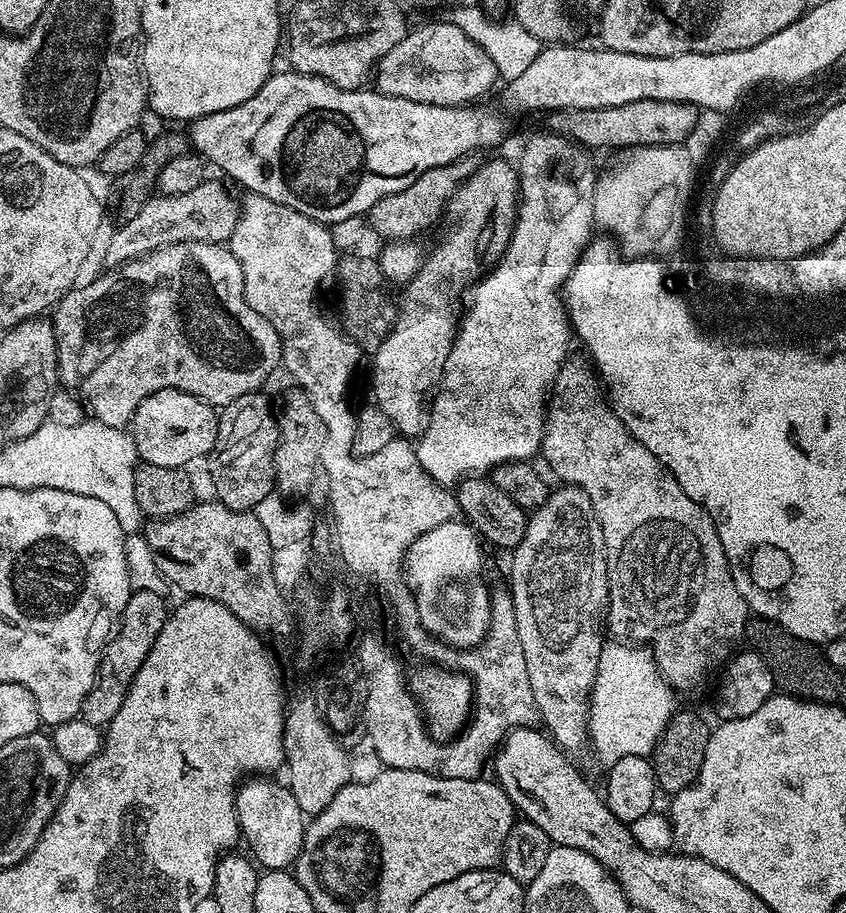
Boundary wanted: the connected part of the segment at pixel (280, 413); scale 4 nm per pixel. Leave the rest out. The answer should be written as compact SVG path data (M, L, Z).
M289 387L289 392L280 396L280 404L275 409L276 425L278 426L278 446L274 454L274 470L276 471L275 491L284 498L290 496L304 496L312 488L316 476L318 480L318 469L320 468L320 455L322 454L322 438L326 438L326 430L322 427L322 418L318 418L318 410L310 402L302 388Z

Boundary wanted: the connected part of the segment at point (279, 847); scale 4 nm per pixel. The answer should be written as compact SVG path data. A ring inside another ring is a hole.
M262 778L260 782L241 785L237 789L236 817L240 823L243 843L248 843L247 851L251 859L264 870L288 870L293 867L304 841L306 813L294 802L294 794L283 783L275 784L272 778Z

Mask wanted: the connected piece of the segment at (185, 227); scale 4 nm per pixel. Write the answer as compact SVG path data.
M212 178L205 179L203 184L194 186L186 194L174 194L173 196L153 195L151 200L134 214L127 222L119 225L120 229L108 240L108 245L104 248L104 260L108 263L109 269L118 268L122 264L127 264L130 260L136 260L139 256L155 252L158 248L163 248L165 244L177 244L178 242L206 242L207 244L224 244L231 241L234 226L240 217L238 204L232 201L232 196Z

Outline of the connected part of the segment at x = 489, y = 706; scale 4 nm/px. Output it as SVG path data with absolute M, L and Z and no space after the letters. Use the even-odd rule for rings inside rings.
M504 590L495 591L491 597L492 620L488 623L483 644L455 653L455 667L472 680L474 703L462 734L451 742L441 742L436 738L428 740L430 732L425 717L406 680L396 680L392 668L372 668L372 684L376 684L376 692L372 692L372 700L362 700L362 715L367 739L372 739L372 748L384 768L418 770L442 778L478 780L485 775L484 763L493 759L509 732L516 728L530 728L537 723L534 690L530 690L526 654L522 654L522 642L518 642L512 595Z

